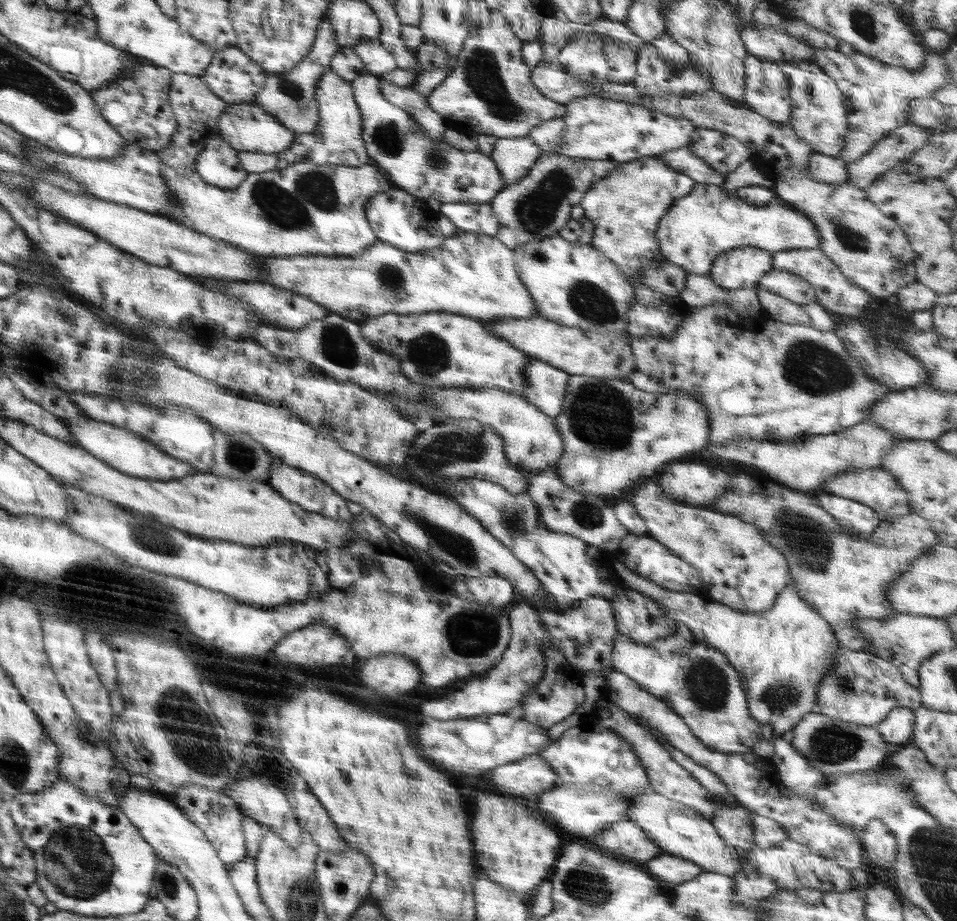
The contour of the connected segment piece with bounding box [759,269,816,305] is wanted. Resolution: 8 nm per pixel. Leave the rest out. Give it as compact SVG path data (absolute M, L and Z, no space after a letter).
M772 270L768 272L760 281L759 287L778 293L779 296L796 302L797 304L814 304L814 287L794 274Z

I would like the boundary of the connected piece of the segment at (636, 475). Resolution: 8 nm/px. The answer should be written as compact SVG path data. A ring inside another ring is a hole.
M570 375L562 400L562 412L553 419L556 430L564 439L564 454L552 470L574 489L610 499L623 496L623 492L640 480L655 478L664 469L662 464L672 458L704 450L708 443L708 415L698 395L688 395L680 389L664 394L648 393L628 381L617 379Z

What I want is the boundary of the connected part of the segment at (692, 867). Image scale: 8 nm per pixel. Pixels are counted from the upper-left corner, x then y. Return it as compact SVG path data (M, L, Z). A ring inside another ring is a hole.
M669 854L660 855L654 860L648 861L646 870L652 877L658 878L660 882L666 880L666 882L674 882L674 884L694 880L696 876L704 873L704 869L694 862Z

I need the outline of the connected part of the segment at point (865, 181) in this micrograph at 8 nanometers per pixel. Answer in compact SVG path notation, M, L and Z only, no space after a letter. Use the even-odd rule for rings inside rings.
M904 123L879 140L870 152L848 165L847 182L865 189L898 161L922 148L930 135L926 127Z

